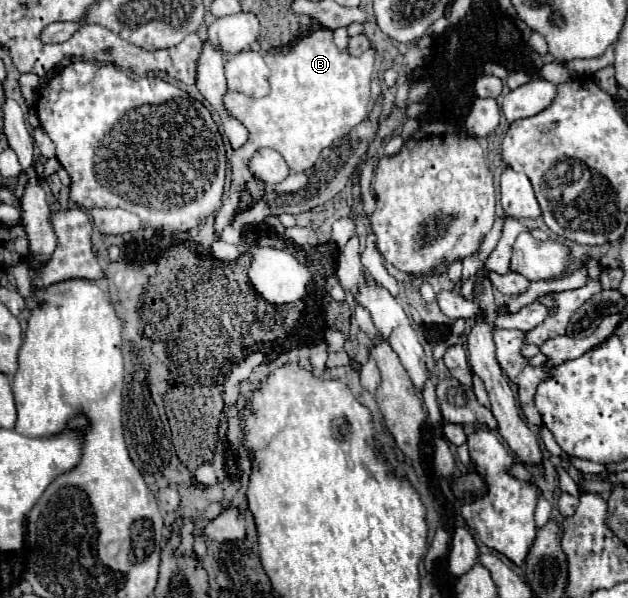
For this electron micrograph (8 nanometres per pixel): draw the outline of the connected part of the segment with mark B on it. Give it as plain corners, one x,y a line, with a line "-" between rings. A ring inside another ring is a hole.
319,25
311,29
307,35
303,35
303,39
295,39
291,47
285,47
279,53
265,53
265,61
271,69
271,89
267,97
237,97
235,91
227,91
223,95
223,105
229,115
241,121
249,131
247,143
233,151
231,157
233,183
223,205
223,209
229,209
229,213
235,213
243,183
251,177
247,169
251,153
261,147
277,149
293,173
303,173
315,165
325,147
339,137
345,137
365,119
367,105
371,101
371,57
355,57
347,49
341,51
333,43
333,31
327,27

